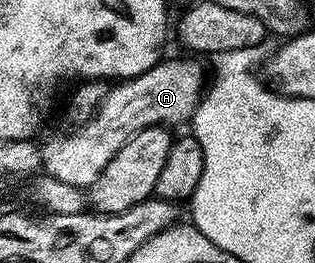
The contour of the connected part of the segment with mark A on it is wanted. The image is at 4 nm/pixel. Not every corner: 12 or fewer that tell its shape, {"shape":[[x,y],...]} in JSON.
{"shape":[[165,58],[117,82],[92,119],[42,143],[49,175],[87,189],[142,128],[187,124],[203,69]]}

